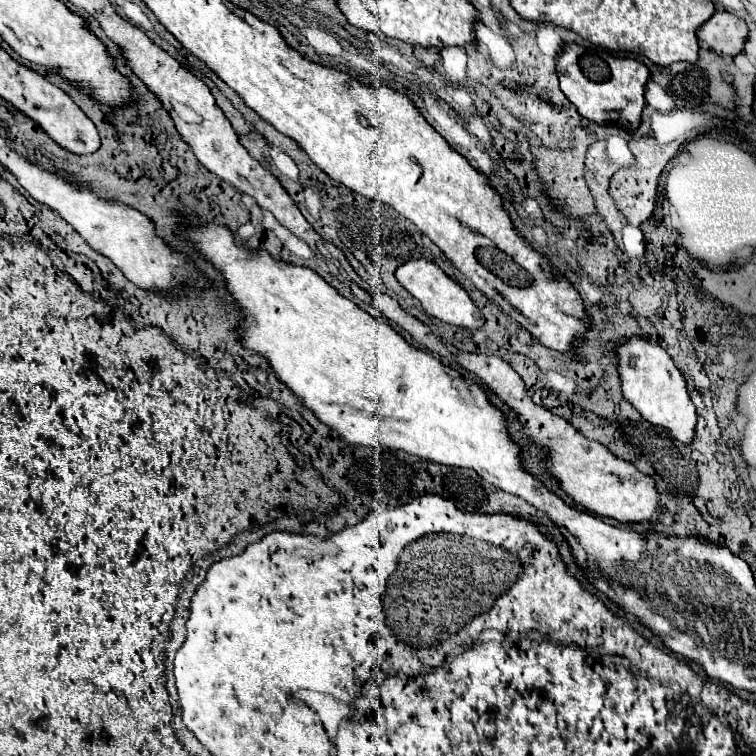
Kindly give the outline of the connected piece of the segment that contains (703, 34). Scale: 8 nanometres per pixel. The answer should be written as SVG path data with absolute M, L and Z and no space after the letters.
M718 10L708 22L698 28L696 34L698 40L714 50L718 56L736 56L744 48L748 24L726 10Z

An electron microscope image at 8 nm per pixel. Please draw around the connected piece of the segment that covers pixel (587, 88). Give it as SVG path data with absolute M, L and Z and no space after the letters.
M564 44L556 60L556 72L560 80L560 90L584 118L596 124L614 124L622 118L632 128L638 128L646 104L644 88L650 78L650 72L642 62L634 58L612 56L604 48Z

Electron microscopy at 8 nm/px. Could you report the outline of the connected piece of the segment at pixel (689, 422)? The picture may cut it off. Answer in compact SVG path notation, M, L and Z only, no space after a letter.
M644 338L622 340L616 348L618 372L622 380L624 398L654 426L664 428L670 438L690 444L696 436L696 406L688 394L688 386L680 370L674 366L672 358L658 344Z

